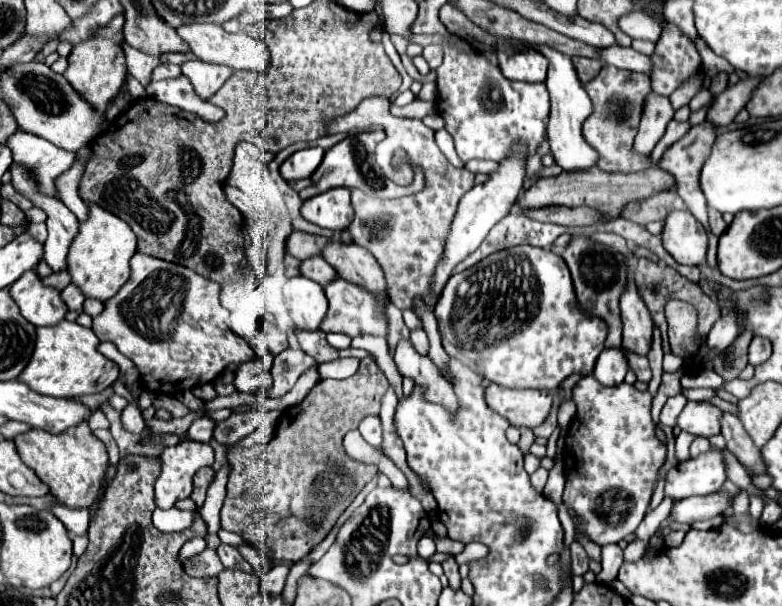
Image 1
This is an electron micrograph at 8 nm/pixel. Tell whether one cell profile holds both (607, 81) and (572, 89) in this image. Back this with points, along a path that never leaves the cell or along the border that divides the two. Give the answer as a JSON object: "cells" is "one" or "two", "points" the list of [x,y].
{"cells":"two","points":[[583,84],[593,106],[591,116],[584,122],[583,135],[590,148],[593,148],[598,153]]}

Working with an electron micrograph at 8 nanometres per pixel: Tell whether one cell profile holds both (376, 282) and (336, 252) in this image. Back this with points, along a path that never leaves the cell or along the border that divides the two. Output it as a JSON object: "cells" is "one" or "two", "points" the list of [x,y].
{"cells":"one","points":[[355,262]]}

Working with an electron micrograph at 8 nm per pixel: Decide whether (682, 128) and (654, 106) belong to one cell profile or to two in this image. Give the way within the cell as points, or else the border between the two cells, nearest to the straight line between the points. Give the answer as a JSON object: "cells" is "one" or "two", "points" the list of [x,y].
{"cells":"two","points":[[649,156],[653,152],[655,145],[658,144],[659,139],[661,139],[661,137],[663,137],[663,135],[666,133],[667,125],[673,120]]}

